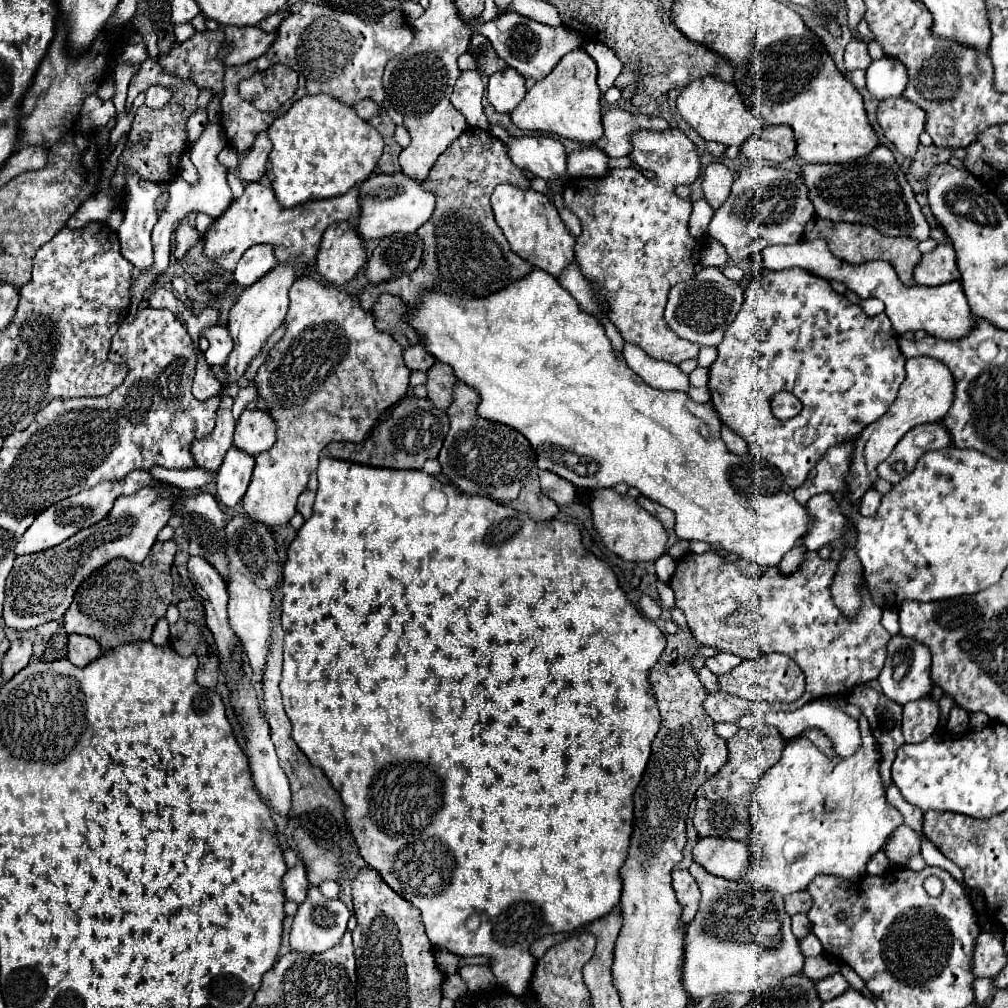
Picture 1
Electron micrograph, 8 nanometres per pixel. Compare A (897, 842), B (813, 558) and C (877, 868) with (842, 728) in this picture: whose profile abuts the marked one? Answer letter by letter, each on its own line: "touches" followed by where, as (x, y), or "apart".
A: apart
B: touches (815, 699)
C: apart

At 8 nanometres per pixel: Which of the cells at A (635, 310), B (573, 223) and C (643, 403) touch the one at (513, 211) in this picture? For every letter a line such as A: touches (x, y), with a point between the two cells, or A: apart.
A: touches (574, 249)
B: touches (565, 224)
C: touches (545, 272)

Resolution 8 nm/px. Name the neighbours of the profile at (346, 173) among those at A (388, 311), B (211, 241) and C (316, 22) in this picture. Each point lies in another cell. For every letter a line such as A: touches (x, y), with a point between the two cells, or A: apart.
A: apart
B: touches (308, 200)
C: touches (325, 94)

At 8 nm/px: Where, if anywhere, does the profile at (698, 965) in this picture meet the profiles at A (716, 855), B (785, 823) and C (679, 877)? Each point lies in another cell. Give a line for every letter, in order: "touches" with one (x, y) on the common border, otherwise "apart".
A: touches (715, 874)
B: touches (762, 888)
C: touches (700, 895)

